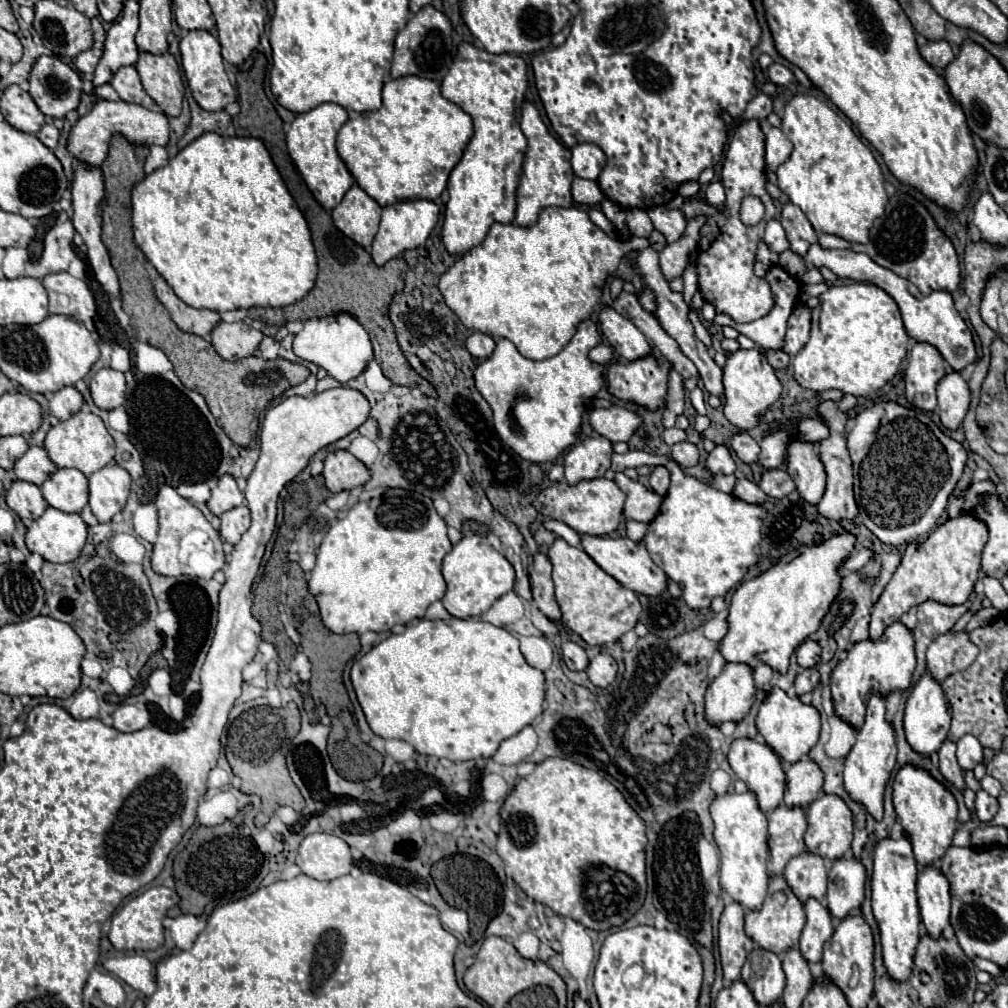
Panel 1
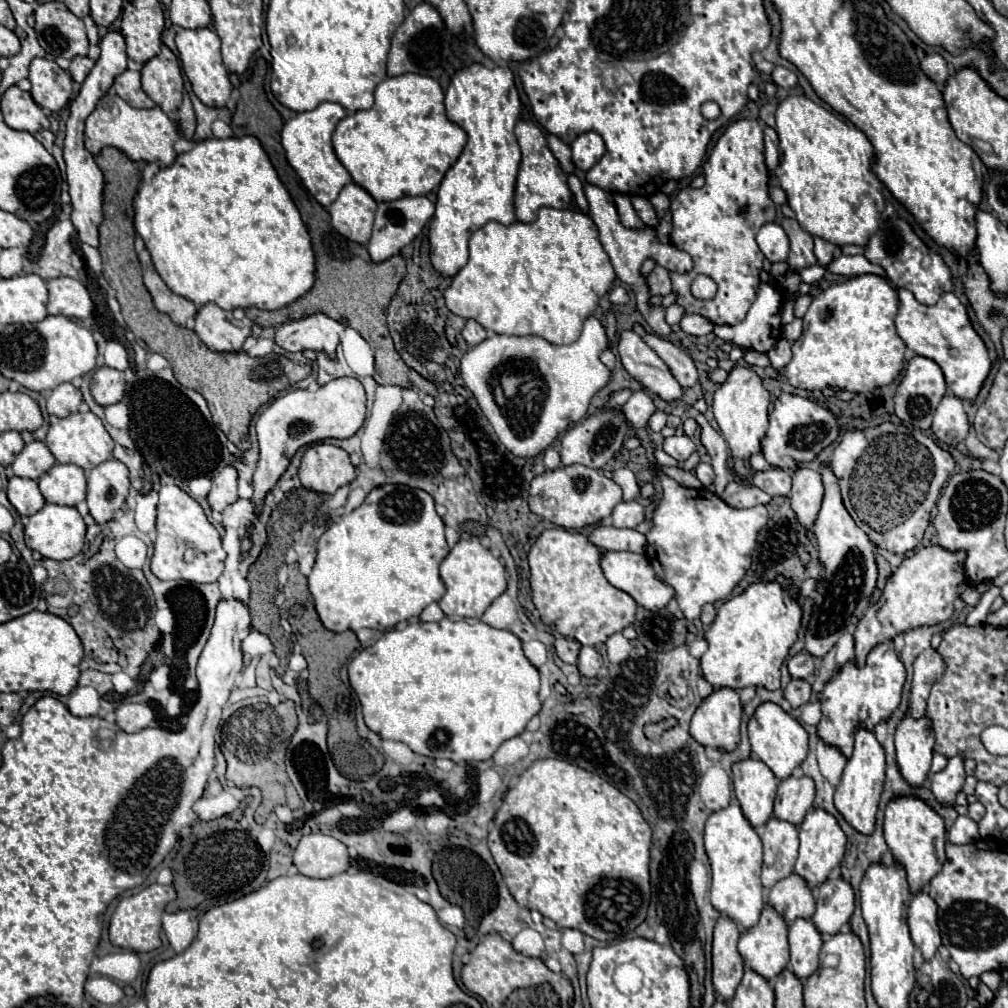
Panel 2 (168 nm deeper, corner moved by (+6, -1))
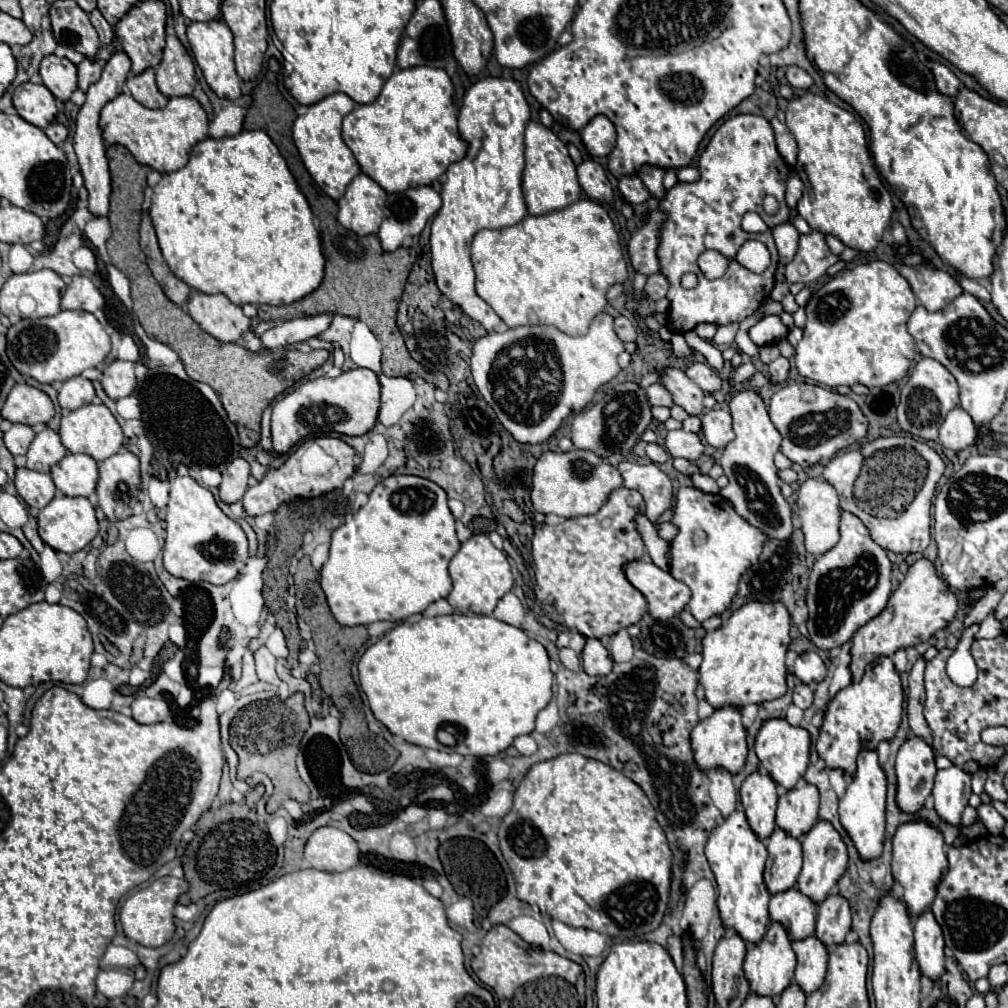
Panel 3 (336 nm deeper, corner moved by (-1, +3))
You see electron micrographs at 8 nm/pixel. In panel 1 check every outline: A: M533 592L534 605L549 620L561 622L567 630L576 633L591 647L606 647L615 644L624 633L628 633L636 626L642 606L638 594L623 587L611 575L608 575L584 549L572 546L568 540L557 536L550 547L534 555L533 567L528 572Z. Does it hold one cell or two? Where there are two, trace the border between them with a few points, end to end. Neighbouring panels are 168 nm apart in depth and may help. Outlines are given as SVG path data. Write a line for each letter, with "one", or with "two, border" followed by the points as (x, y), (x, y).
A: two, border (545, 550), (546, 557), (551, 566), (553, 595), (560, 611), (561, 621)

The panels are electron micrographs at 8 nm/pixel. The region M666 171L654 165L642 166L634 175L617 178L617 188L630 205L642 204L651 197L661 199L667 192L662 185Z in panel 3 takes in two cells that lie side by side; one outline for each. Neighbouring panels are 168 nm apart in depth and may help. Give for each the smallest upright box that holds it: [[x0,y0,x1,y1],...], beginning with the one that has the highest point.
[[638,165,667,199],[617,173,651,205]]

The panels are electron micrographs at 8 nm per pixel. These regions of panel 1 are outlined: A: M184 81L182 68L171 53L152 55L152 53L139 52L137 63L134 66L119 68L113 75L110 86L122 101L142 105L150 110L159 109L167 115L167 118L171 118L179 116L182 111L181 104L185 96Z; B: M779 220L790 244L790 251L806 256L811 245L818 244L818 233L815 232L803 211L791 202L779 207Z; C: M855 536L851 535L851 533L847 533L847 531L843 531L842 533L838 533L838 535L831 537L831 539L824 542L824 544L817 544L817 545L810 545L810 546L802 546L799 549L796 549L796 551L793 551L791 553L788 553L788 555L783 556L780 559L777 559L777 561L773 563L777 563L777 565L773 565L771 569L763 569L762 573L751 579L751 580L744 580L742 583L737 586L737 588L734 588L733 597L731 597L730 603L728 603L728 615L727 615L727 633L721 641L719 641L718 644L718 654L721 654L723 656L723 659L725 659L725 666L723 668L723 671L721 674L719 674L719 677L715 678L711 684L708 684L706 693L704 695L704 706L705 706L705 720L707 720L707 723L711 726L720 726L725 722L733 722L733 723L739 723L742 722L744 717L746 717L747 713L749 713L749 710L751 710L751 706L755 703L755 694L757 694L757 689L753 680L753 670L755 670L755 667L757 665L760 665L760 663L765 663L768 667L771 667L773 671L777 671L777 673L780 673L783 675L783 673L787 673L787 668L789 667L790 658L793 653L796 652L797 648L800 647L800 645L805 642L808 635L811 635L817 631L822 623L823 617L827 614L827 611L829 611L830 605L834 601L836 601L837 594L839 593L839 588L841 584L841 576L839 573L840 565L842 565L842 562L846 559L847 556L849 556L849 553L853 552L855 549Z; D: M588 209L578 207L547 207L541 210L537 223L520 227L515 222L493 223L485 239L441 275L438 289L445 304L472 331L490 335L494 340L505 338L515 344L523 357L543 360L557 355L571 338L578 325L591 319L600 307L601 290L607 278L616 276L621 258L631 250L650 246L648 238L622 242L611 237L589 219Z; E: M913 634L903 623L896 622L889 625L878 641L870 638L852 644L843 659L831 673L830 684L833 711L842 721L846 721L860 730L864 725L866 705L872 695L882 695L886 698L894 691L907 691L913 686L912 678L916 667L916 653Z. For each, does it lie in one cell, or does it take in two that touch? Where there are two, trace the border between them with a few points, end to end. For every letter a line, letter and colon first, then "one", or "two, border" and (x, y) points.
A: two, border (134, 66), (139, 75), (142, 88), (157, 108)
B: one
C: two, border (726, 664), (744, 663), (752, 670)
D: one
E: one

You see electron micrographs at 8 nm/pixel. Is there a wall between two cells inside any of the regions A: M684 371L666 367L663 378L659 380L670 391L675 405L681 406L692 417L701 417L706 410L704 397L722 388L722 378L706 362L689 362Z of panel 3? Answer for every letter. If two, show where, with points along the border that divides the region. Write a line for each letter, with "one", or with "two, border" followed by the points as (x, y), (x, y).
A: two, border (685, 372), (695, 383), (705, 394)

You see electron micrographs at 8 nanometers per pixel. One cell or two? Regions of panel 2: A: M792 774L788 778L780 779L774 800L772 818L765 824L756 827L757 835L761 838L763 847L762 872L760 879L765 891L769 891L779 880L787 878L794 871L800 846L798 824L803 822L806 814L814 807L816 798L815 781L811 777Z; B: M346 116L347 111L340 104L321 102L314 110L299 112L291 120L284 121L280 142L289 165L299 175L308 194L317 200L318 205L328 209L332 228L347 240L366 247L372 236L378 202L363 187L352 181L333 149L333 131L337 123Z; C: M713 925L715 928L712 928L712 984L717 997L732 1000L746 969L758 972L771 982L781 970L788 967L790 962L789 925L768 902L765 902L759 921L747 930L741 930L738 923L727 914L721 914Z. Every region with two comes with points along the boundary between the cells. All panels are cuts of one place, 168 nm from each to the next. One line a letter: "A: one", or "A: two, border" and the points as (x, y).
A: two, border (773, 815), (785, 819), (797, 825)
B: two, border (352, 181), (338, 193), (338, 196), (328, 208)
C: two, border (741, 930), (737, 938), (737, 948), (746, 968)

